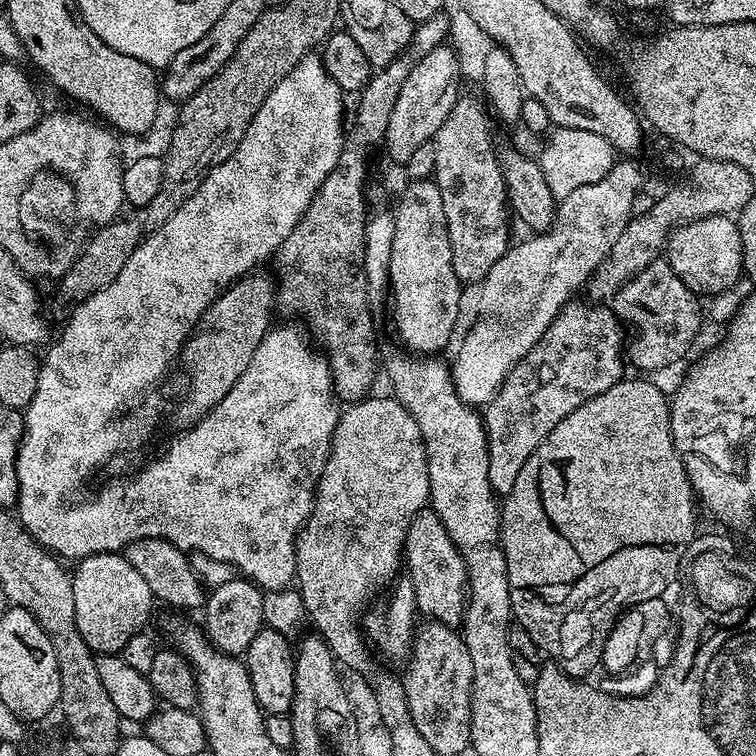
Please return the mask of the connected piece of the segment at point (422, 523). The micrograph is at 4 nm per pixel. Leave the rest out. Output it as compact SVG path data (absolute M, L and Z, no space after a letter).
M425 506L410 522L404 541L402 564L407 570L407 583L414 590L417 609L424 612L429 621L449 626L464 623L464 611L468 605L468 575L462 554L446 534L446 526L439 514Z

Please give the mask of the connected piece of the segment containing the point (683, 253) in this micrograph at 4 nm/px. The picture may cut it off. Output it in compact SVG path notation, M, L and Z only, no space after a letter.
M707 216L679 224L668 235L666 262L691 292L715 294L737 287L744 270L739 223L732 216Z

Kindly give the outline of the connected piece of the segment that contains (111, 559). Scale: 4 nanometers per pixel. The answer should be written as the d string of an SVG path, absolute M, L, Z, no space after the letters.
M99 552L75 565L72 572L74 586L74 614L78 618L78 630L86 638L86 646L93 653L123 653L126 642L145 627L154 601L150 588L130 566L120 552Z

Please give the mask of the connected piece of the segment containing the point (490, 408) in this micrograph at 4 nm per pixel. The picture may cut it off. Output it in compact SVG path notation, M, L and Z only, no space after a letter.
M592 302L576 303L565 304L539 342L508 371L508 377L502 382L495 398L483 409L484 429L488 439L490 486L497 494L507 494L511 490L514 478L518 478L518 470L526 466L526 458L538 450L546 434L550 434L550 430L554 430L554 426L558 426L566 414L574 414L582 402L590 402L590 398L602 394L602 390L610 390L610 386L617 384L625 375L626 364L622 359L622 349L626 344L626 332L621 321L616 319L615 312L611 307L597 306Z

